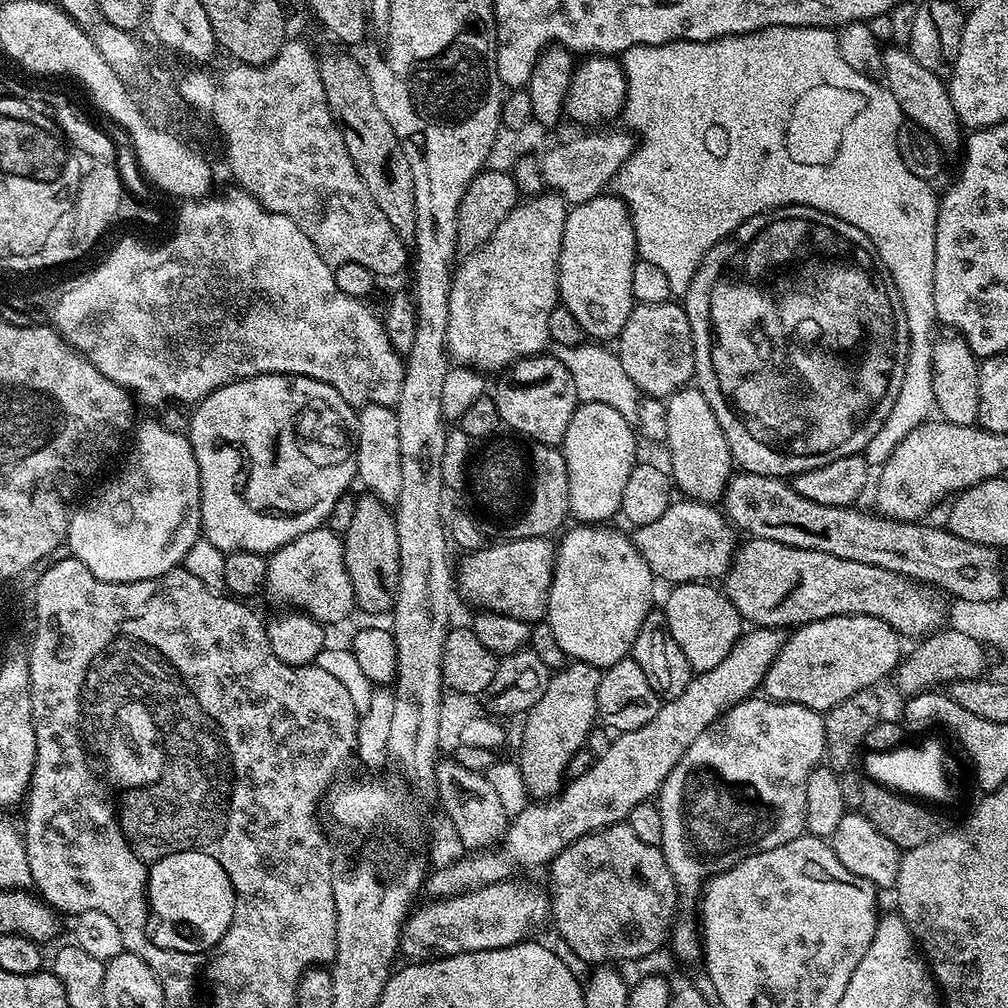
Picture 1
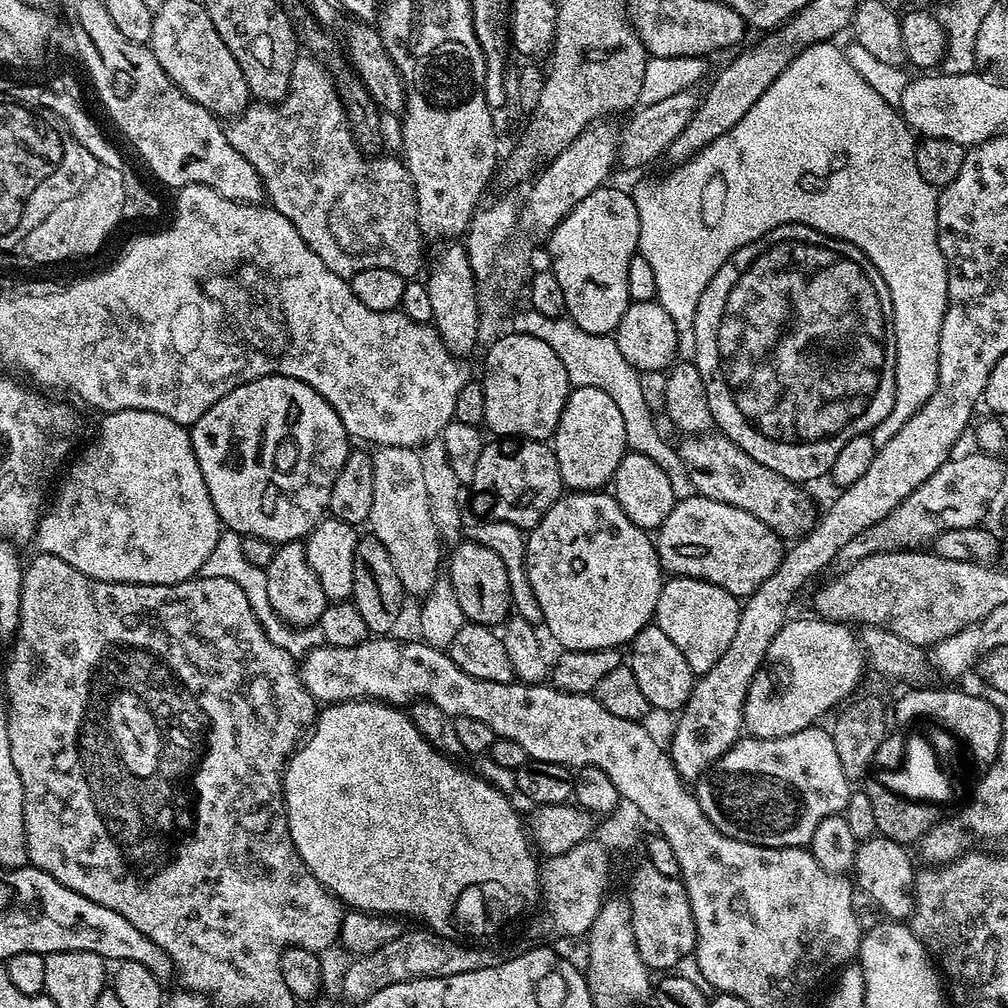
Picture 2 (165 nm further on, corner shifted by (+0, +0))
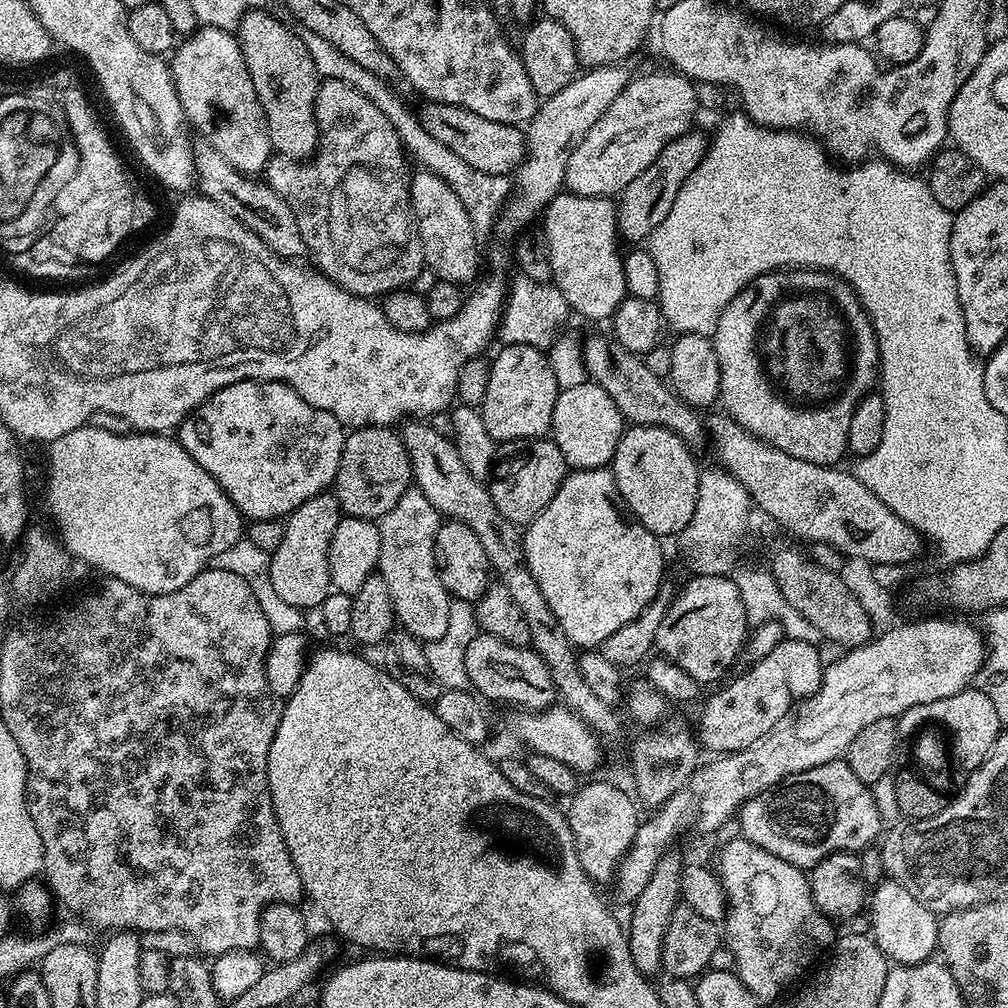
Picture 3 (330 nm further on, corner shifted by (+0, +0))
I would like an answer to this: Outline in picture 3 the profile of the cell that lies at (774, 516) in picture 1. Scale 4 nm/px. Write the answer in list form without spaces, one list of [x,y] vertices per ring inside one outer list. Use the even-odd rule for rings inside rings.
[[[592,336],[589,340],[585,339],[583,341],[584,370],[591,383],[602,386],[602,390],[606,390],[606,394],[610,394],[610,398],[614,398],[614,406],[618,406],[618,410],[624,416],[625,421],[629,425],[662,426],[666,430],[678,434],[678,438],[682,438],[684,443],[689,446],[705,443],[706,424],[703,419],[699,420],[699,413],[680,399],[661,377],[655,376],[650,370],[646,370],[643,359],[637,353],[626,350],[623,346],[617,344],[615,339],[605,336]]]

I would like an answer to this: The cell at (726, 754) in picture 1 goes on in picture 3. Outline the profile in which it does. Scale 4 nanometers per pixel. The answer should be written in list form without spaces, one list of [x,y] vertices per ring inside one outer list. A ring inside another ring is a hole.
[[[843,759],[788,776],[781,784],[750,798],[740,807],[739,820],[743,839],[805,870],[835,852],[858,854],[882,832],[871,787],[862,783]]]

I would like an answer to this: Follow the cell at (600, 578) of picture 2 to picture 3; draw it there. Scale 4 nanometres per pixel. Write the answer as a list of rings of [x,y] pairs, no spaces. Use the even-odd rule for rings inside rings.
[[[607,467],[569,471],[558,494],[554,494],[550,506],[546,506],[546,510],[542,510],[542,514],[538,514],[538,518],[534,518],[534,522],[523,529],[523,534],[524,557],[530,566],[530,574],[534,574],[534,582],[538,582],[538,590],[542,590],[546,602],[550,602],[550,610],[554,610],[554,618],[558,618],[558,626],[562,626],[566,638],[570,638],[577,649],[592,650],[603,645],[604,640],[614,634],[614,630],[622,630],[626,622],[638,618],[638,614],[642,614],[642,610],[646,610],[649,602],[662,590],[660,579],[664,576],[664,552],[660,549],[661,541],[629,513],[624,499],[618,494],[618,486],[614,482],[612,473]]]

